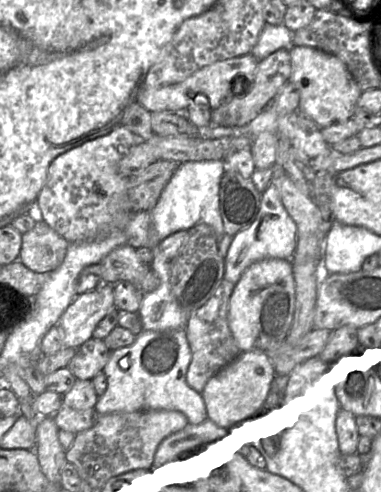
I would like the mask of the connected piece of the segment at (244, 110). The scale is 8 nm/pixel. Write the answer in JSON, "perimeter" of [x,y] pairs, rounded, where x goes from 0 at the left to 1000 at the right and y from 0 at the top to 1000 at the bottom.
{"perimeter":[[[735,100],[706,116],[680,126],[669,161],[654,177],[643,177],[646,165],[617,161],[609,169],[609,193],[588,205],[572,220],[554,226],[554,250],[562,256],[588,258],[643,258],[698,217],[727,193],[732,183],[761,163],[764,154],[764,114],[761,100]]]}

